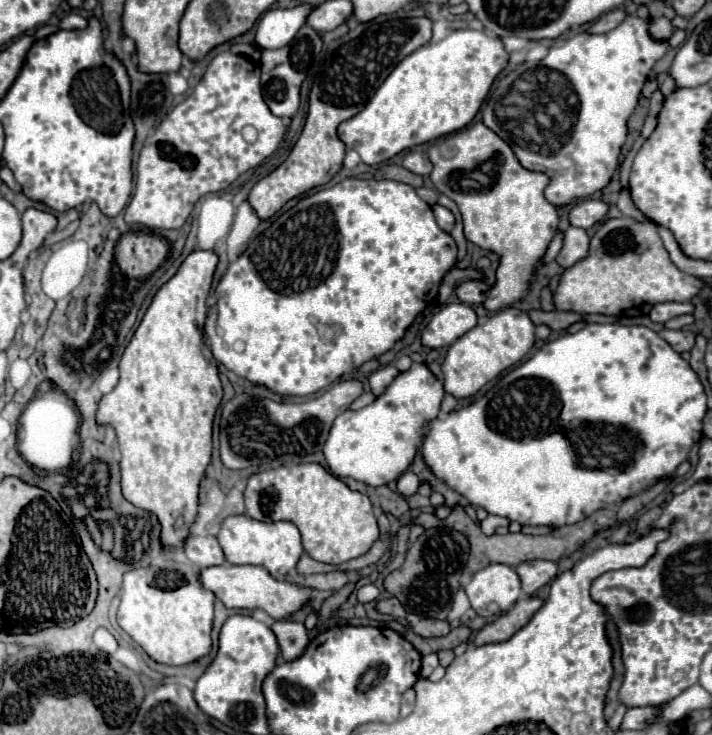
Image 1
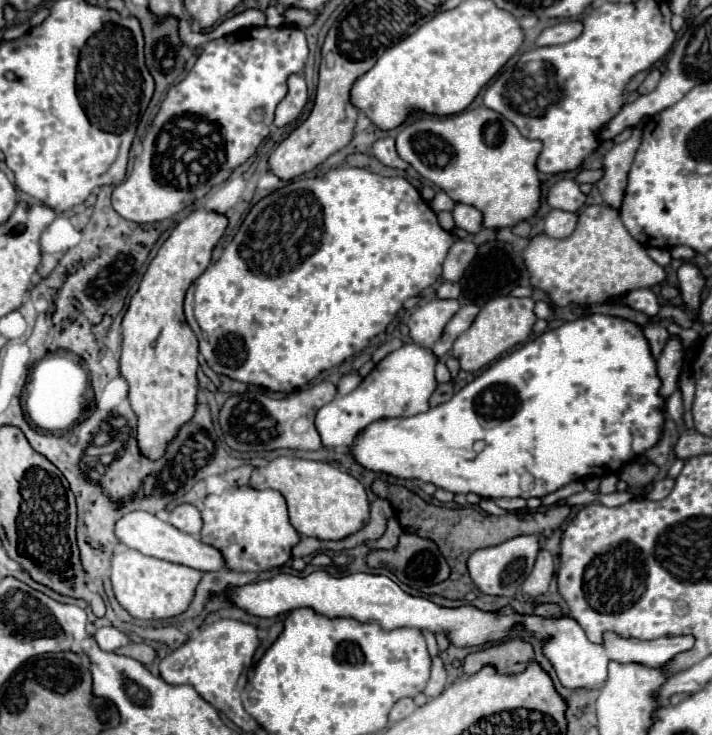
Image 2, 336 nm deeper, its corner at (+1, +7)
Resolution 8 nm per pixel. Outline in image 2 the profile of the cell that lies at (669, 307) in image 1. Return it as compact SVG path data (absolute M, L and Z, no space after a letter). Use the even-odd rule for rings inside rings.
M633 290L631 294L627 294L627 306L631 306L633 310L645 312L647 316L655 316L659 312L659 302L657 296L651 290Z

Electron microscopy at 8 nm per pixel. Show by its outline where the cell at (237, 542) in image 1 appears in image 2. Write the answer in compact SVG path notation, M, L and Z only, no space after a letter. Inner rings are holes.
M227 490L219 496L209 494L203 502L201 540L215 546L229 570L267 572L285 566L291 560L291 548L299 542L297 530L289 522L287 502L277 490Z

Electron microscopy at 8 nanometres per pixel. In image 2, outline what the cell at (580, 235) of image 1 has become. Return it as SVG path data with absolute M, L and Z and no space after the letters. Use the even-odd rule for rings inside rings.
M551 210L549 216L545 218L545 234L549 238L563 240L573 234L577 226L577 214L573 212L563 212L563 210Z

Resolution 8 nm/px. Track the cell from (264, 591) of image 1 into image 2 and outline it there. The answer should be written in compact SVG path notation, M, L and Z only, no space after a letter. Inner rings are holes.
M131 512L131 514L123 516L115 524L115 534L121 540L121 544L125 544L133 550L139 550L141 554L153 556L153 558L161 558L161 560L175 562L175 564L181 564L181 566L189 566L189 568L195 568L195 570L201 570L201 572L215 572L215 570L225 568L225 558L219 550L201 542L199 536L179 532L175 526L159 520L157 516L153 516L149 512Z

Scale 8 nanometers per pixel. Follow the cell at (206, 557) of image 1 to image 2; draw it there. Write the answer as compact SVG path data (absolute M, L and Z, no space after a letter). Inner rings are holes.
M181 504L177 506L173 512L169 512L169 522L181 530L181 532L187 532L187 534L199 534L201 528L203 528L203 518L201 518L201 512L195 508L195 506L189 506L189 504Z

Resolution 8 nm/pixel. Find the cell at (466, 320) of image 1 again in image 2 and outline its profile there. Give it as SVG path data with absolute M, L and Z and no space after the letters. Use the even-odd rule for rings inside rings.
M431 300L419 306L409 318L409 336L415 344L423 348L433 348L441 338L447 322L459 312L461 304L457 300Z

